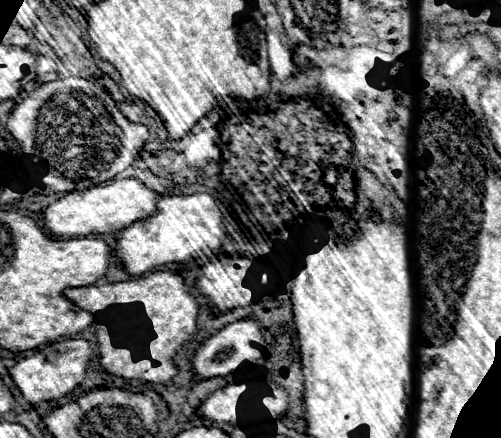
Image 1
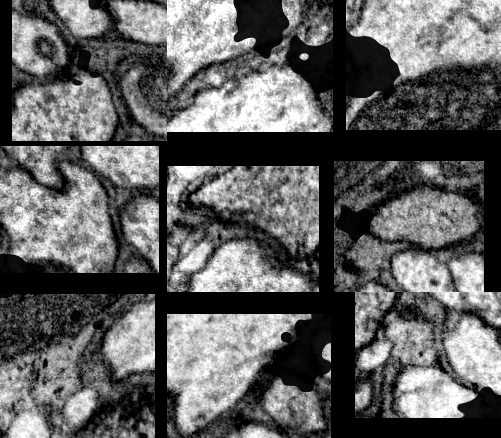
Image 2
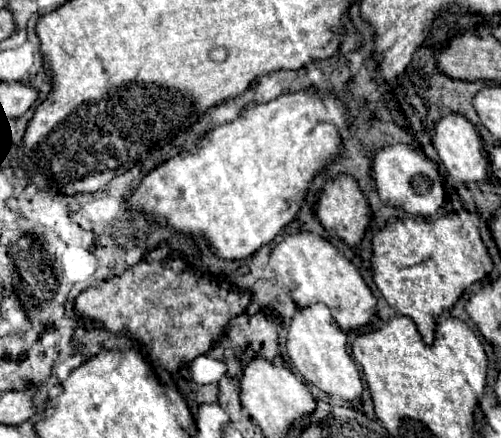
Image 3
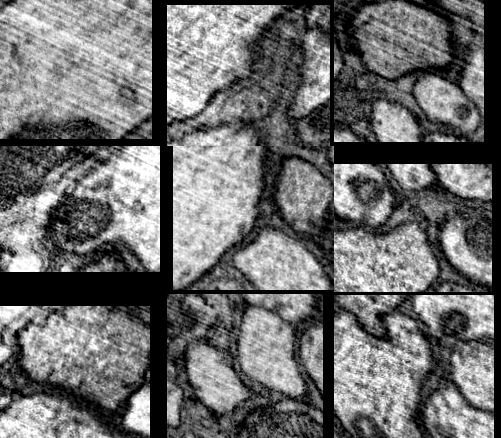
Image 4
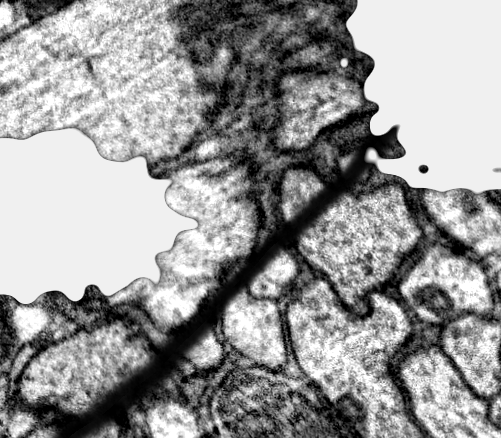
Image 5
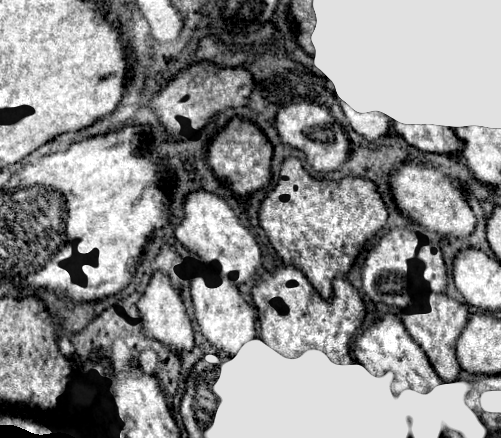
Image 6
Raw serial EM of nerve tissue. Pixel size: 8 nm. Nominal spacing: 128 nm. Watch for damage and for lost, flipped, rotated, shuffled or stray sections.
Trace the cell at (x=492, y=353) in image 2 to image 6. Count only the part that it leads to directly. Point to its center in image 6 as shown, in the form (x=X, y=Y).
(x=225, y=318)

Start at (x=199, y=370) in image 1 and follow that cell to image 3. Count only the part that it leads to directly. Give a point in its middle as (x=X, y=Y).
(x=403, y=178)

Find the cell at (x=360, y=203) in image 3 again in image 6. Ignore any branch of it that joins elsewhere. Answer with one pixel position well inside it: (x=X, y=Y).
(x=240, y=156)

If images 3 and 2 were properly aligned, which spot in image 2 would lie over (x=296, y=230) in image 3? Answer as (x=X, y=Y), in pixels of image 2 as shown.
(x=234, y=416)

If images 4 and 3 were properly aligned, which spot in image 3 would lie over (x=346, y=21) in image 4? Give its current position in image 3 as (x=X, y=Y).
(x=404, y=25)

